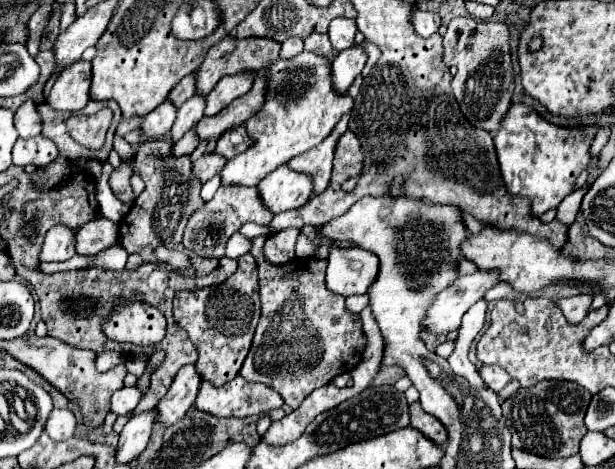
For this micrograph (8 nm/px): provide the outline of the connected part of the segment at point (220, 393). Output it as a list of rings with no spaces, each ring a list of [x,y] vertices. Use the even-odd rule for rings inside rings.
[[[236,376],[234,380],[214,386],[212,382],[202,382],[196,398],[196,408],[216,414],[216,416],[260,416],[284,404],[282,396],[264,386]]]

